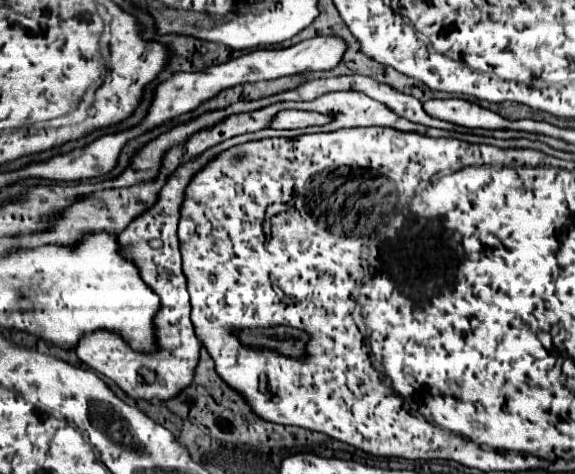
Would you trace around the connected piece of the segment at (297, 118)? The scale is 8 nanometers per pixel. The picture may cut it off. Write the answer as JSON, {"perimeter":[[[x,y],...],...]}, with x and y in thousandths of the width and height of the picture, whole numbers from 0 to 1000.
{"perimeter":[[[489,232],[468,257],[468,270],[530,270],[544,262],[565,262],[572,245],[548,241],[548,236],[523,236],[523,232]]]}

